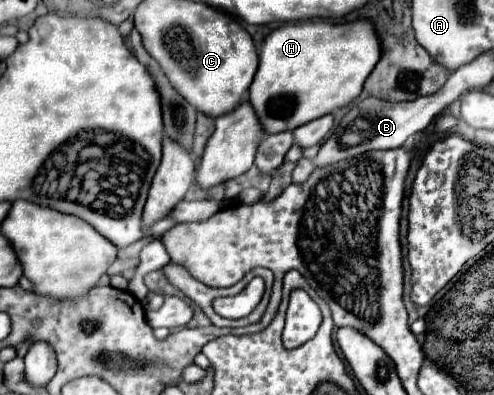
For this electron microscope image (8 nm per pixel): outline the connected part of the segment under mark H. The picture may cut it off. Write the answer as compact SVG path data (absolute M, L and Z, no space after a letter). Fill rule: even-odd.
M366 18L344 24L326 20L286 24L266 36L248 100L268 134L294 130L354 102L380 56L382 40Z

